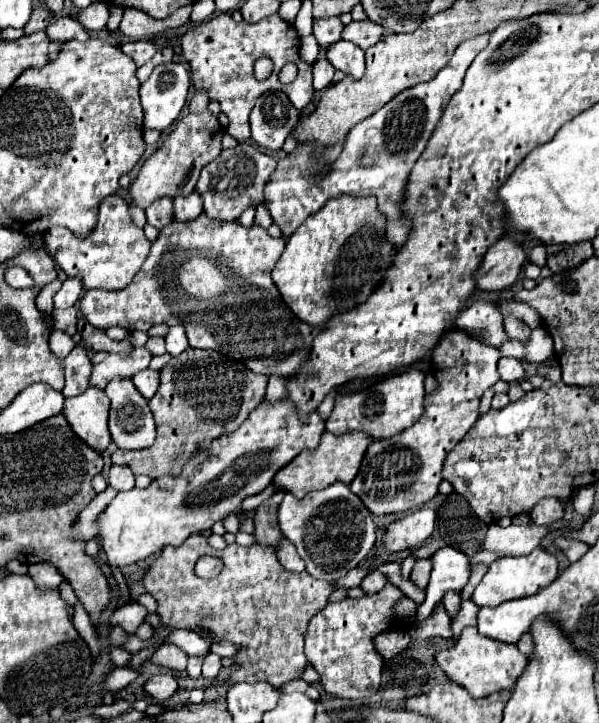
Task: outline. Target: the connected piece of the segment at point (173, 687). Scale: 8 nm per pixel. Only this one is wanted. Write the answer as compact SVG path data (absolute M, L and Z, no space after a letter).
M155 675L145 683L145 691L159 701L167 701L177 691L177 681L173 675Z

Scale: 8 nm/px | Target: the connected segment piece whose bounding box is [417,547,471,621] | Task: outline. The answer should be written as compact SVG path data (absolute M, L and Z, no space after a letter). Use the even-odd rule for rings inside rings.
M453 547L439 549L431 557L431 561L433 571L427 585L427 599L417 609L417 621L423 621L429 615L429 611L441 601L441 595L445 595L445 591L461 591L471 575L469 557Z

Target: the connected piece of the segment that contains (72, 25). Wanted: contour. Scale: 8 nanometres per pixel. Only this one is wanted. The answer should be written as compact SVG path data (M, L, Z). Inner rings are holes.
M59 19L55 23L51 23L47 27L47 35L51 41L71 41L71 39L77 39L77 41L87 41L87 31L75 21L75 19Z

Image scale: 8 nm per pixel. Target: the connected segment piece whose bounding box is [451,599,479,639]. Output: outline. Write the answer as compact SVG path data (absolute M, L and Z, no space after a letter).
M471 599L463 601L461 605L463 605L463 607L461 607L461 611L457 613L459 617L457 617L455 621L451 621L451 629L453 629L453 637L455 637L455 639L461 635L461 631L463 631L465 627L475 627L475 625L477 625L477 609L479 609L479 607L477 607Z

